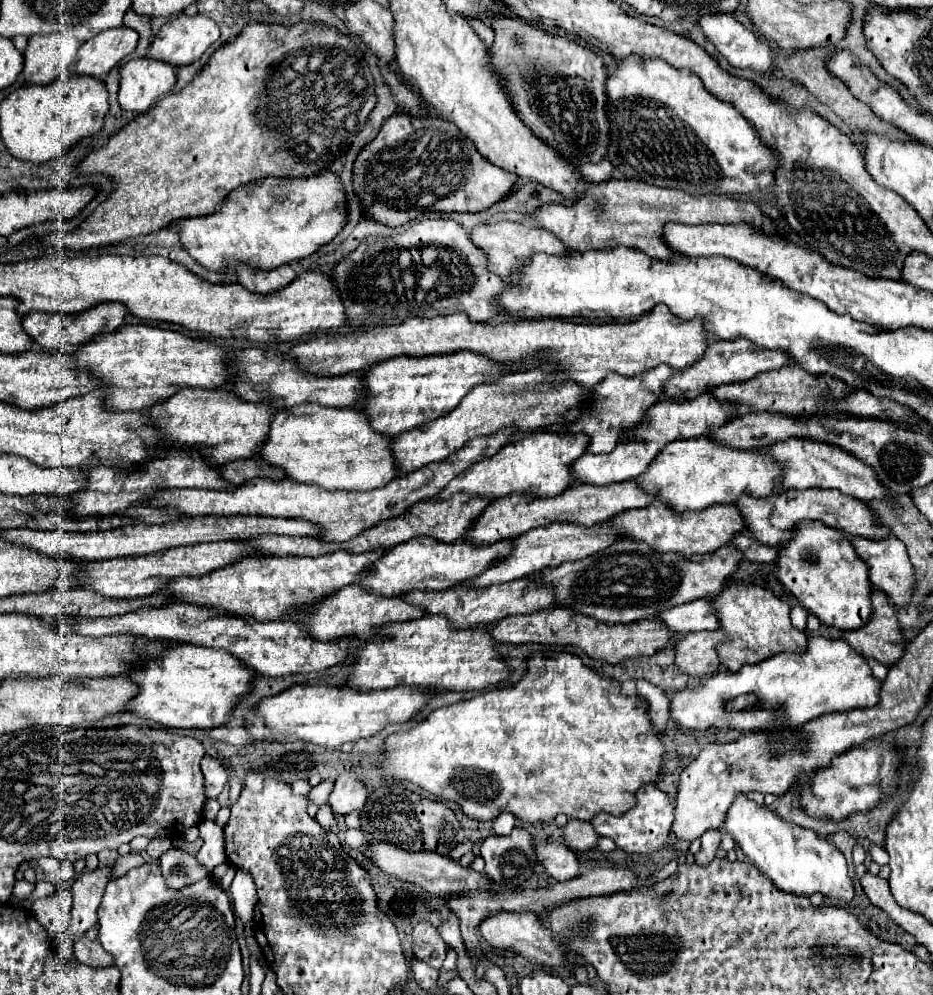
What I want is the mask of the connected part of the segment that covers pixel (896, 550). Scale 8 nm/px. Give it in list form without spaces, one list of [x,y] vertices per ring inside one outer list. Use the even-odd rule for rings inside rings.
[[[889,534],[881,540],[871,540],[871,538],[863,538],[863,536],[849,536],[849,542],[853,544],[853,548],[861,556],[861,560],[867,564],[867,568],[871,568],[871,584],[877,590],[885,592],[893,600],[895,606],[905,606],[911,598],[911,590],[913,590],[913,582],[915,582],[913,566],[909,562],[905,544],[895,534]]]

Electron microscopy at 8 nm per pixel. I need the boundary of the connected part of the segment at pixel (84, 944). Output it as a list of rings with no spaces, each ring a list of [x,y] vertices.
[[[81,938],[81,942],[75,944],[75,958],[83,964],[91,964],[91,966],[99,966],[99,968],[115,964],[113,956],[107,954],[97,940],[91,942],[87,938]]]

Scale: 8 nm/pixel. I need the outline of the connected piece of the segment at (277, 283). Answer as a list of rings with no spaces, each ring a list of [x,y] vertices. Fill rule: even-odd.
[[[285,264],[285,266],[273,268],[269,272],[241,270],[237,276],[239,276],[239,282],[247,290],[257,292],[257,294],[271,294],[271,292],[277,292],[277,290],[285,288],[287,284],[291,284],[297,278],[297,272],[295,272],[295,268],[291,264]]]

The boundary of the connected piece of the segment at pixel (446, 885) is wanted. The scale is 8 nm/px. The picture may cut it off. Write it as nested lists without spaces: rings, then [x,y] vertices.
[[[369,840],[369,846],[371,846],[371,860],[375,866],[379,866],[387,874],[395,874],[397,878],[401,878],[405,882],[421,886],[423,890],[427,890],[433,896],[449,898],[449,894],[465,894],[465,890],[485,890],[485,892],[493,890],[491,888],[493,882],[489,882],[487,874],[465,868],[453,858],[447,858],[447,856],[441,856],[435,852],[407,852],[393,844],[377,842],[377,840]]]

